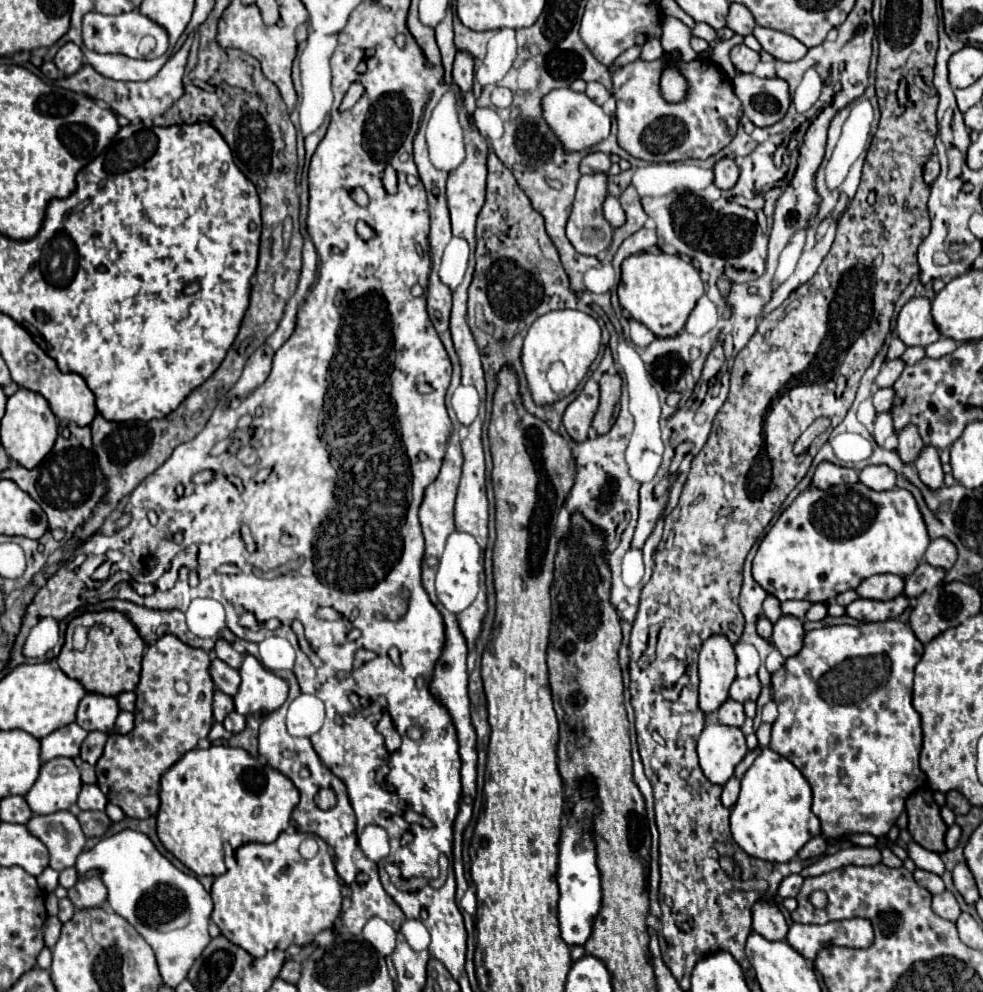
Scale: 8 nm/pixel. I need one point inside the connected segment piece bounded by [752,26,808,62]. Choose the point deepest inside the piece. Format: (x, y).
(783, 47)

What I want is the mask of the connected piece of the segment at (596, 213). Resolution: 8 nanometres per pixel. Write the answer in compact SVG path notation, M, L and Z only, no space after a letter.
M590 174L590 176L582 176L578 180L578 190L576 190L576 198L572 204L572 214L566 224L566 236L580 254L602 256L602 252L612 242L614 230L602 214L602 204L606 200L606 196L608 196L608 176L606 174Z

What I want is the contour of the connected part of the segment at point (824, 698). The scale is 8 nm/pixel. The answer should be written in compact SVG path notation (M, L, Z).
M882 620L882 622L868 622L862 626L826 626L826 628L816 628L806 632L804 636L804 646L798 654L790 656L784 666L772 676L772 696L778 704L778 718L772 724L772 738L770 738L770 748L778 752L780 756L786 756L810 782L812 792L814 792L814 804L812 812L818 816L822 824L822 834L832 840L832 838L844 838L850 834L872 834L876 838L884 838L892 824L898 820L900 812L904 810L906 798L918 790L920 786L926 784L926 774L920 770L918 756L922 748L922 726L920 726L920 716L912 706L912 678L914 678L914 666L922 658L924 644L914 636L912 628L900 620Z

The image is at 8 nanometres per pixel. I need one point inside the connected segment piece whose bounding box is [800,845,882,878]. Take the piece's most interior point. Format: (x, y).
(860, 856)

